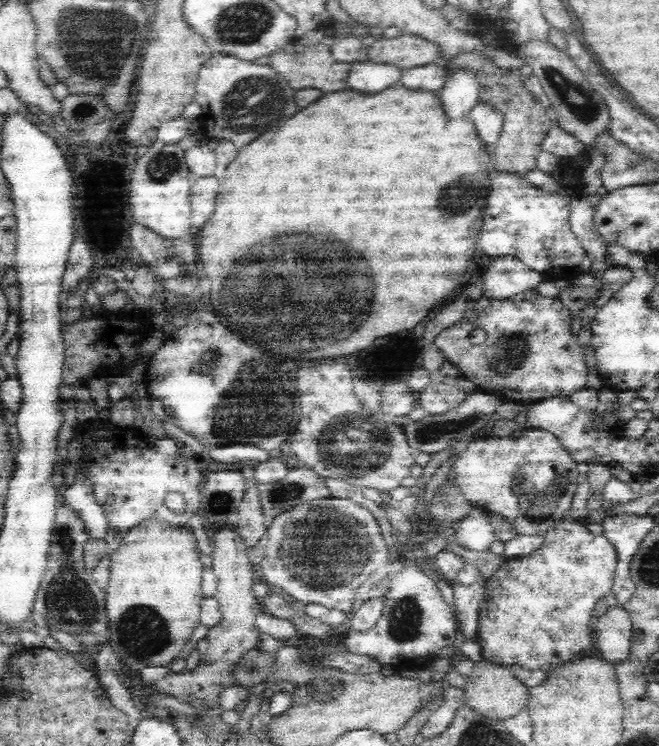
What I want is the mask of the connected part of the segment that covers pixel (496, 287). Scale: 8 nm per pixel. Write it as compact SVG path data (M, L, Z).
M500 255L484 272L483 296L490 300L506 300L520 292L537 288L540 283L540 272L531 270L514 255Z

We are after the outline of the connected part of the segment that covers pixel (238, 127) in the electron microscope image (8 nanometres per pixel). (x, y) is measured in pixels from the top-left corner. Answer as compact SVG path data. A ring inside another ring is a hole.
M213 53L200 68L195 87L194 101L201 106L201 123L207 136L218 142L234 142L236 148L244 148L298 112L295 90L283 76L268 65L258 65L228 54Z

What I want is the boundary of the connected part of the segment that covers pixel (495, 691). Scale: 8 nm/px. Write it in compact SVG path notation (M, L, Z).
M480 660L480 662L475 664L472 673L468 676L464 684L463 694L465 704L476 714L488 720L503 722L514 718L520 710L527 706L530 690L510 673L510 668L502 667L486 660Z

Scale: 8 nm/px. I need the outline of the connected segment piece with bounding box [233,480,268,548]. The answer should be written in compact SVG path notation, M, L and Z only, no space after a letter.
M248 480L244 498L238 506L236 520L233 523L247 548L254 548L262 540L262 536L265 536L268 527L262 512L259 494L255 480Z

